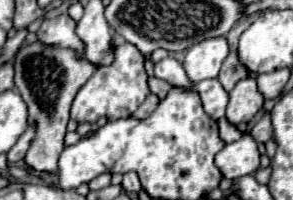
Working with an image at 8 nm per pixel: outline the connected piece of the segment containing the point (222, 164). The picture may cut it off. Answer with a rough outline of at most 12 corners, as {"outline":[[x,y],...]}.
{"outline":[[249,134],[225,144],[215,166],[227,180],[255,174],[257,142]]}

